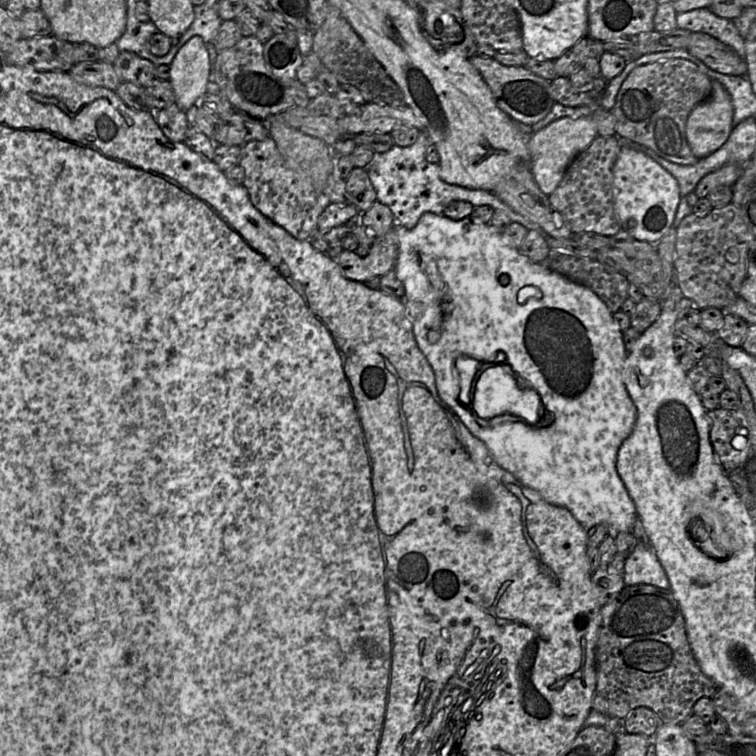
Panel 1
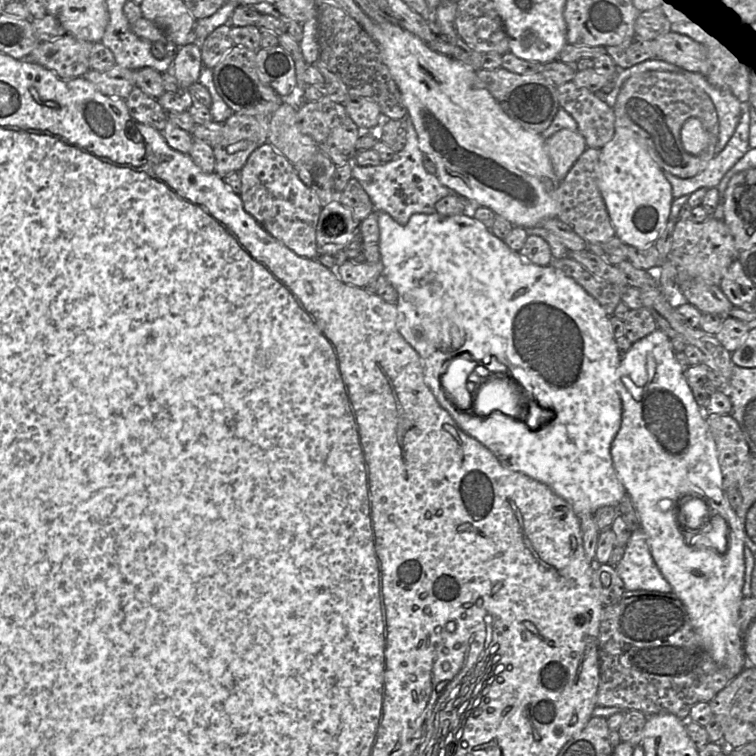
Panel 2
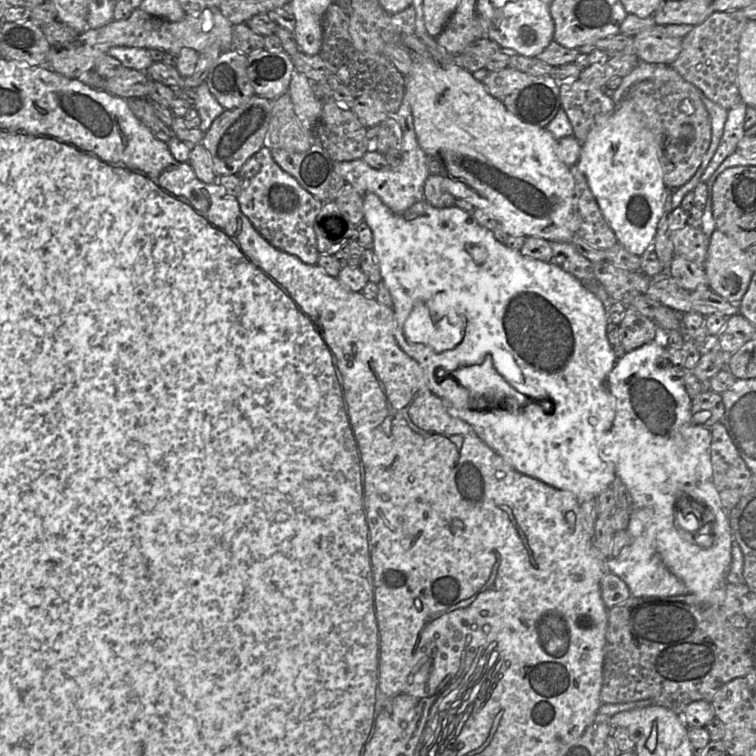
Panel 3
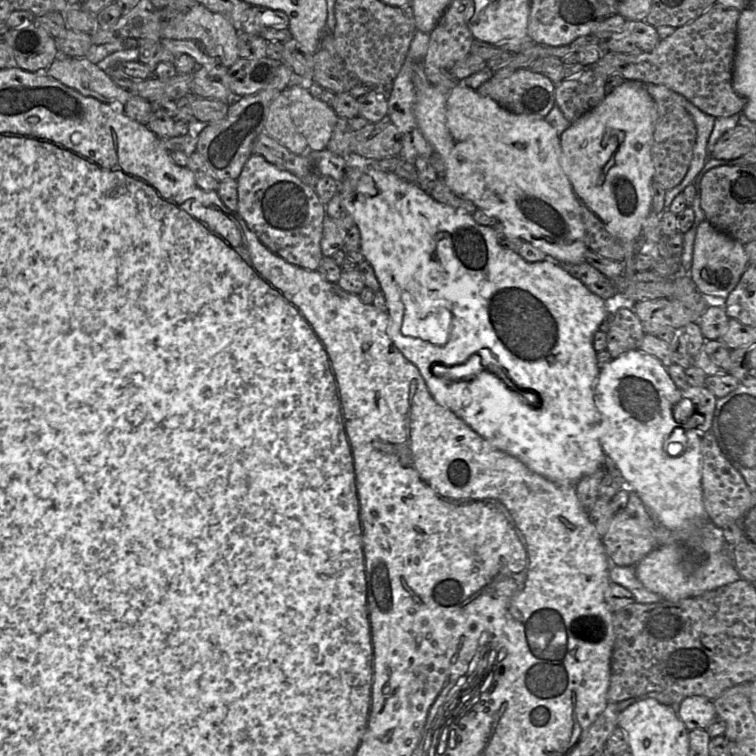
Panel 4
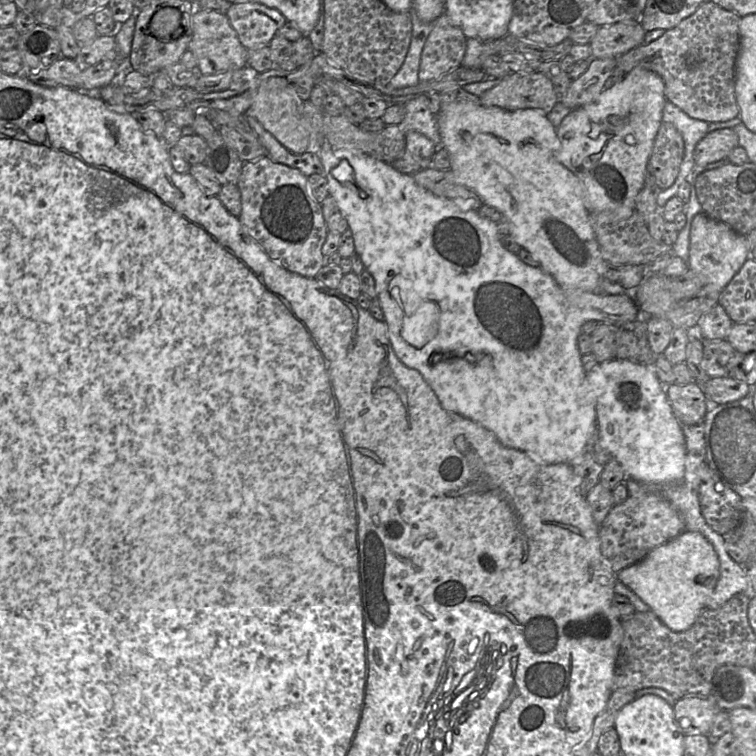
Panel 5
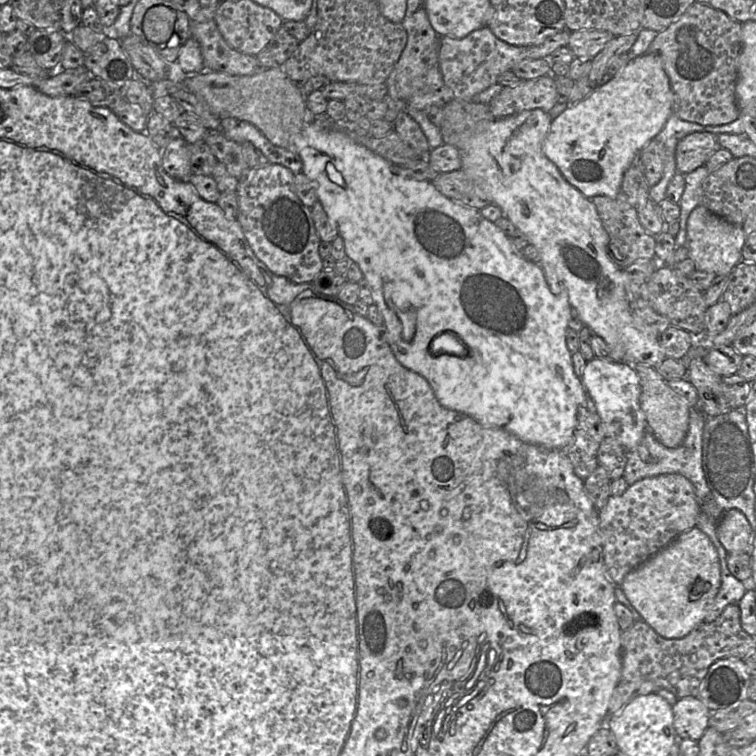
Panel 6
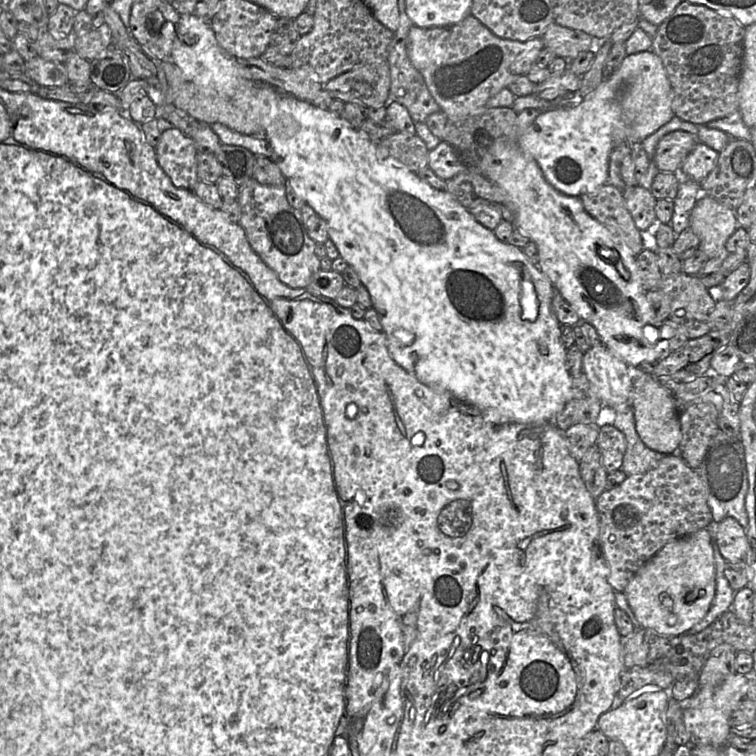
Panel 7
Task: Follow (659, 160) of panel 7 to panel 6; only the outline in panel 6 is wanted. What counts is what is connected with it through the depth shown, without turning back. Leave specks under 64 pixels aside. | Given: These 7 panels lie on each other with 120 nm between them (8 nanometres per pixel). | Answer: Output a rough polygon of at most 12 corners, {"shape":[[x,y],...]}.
{"shape":[[693,132],[675,149],[677,172],[704,166],[720,149],[717,134]]}

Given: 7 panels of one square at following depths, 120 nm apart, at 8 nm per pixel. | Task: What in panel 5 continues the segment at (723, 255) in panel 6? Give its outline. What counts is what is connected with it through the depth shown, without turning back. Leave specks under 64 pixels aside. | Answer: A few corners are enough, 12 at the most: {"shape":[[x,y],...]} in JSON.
{"shape":[[701,212],[688,267],[721,291],[750,257],[746,237]]}

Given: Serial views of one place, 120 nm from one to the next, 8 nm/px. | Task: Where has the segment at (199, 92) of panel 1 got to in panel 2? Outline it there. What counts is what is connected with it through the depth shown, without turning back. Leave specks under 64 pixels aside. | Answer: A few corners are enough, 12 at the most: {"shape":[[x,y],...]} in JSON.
{"shape":[[200,46],[180,47],[167,72],[181,90],[196,83]]}

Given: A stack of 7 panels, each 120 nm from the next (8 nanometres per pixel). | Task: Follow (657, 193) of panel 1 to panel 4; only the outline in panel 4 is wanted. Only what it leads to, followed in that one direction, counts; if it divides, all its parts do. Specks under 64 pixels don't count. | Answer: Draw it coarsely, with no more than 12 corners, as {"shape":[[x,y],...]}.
{"shape":[[626,80],[560,135],[576,195],[621,242],[652,204],[657,104]]}

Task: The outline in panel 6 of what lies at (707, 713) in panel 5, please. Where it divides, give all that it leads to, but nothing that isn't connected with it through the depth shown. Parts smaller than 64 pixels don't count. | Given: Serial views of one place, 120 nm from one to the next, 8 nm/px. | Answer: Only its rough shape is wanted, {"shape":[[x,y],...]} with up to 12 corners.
{"shape":[[695,696],[672,705],[680,739],[698,741],[710,709]]}

